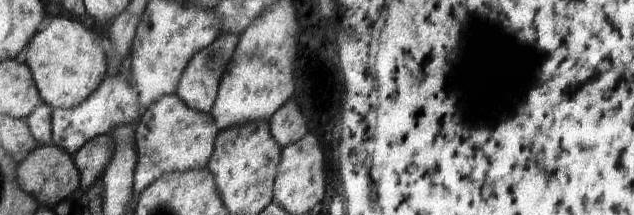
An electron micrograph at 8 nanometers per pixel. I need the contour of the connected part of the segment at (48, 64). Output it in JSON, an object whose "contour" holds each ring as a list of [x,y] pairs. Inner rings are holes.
{"contour":[[[64,16],[54,18],[47,29],[34,35],[29,45],[25,62],[31,68],[42,102],[51,108],[69,109],[78,106],[106,78],[107,58],[98,41],[98,34],[81,22]]]}

